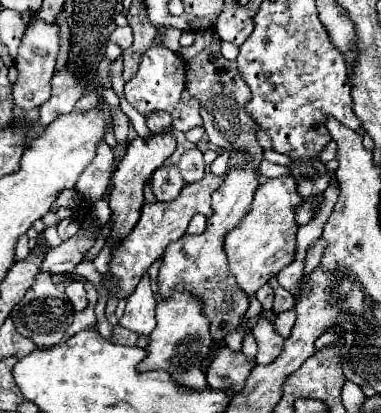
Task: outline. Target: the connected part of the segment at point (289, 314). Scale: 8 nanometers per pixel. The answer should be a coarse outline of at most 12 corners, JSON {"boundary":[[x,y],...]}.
{"boundary":[[292,308],[278,315],[275,328],[288,338],[295,324]]}

